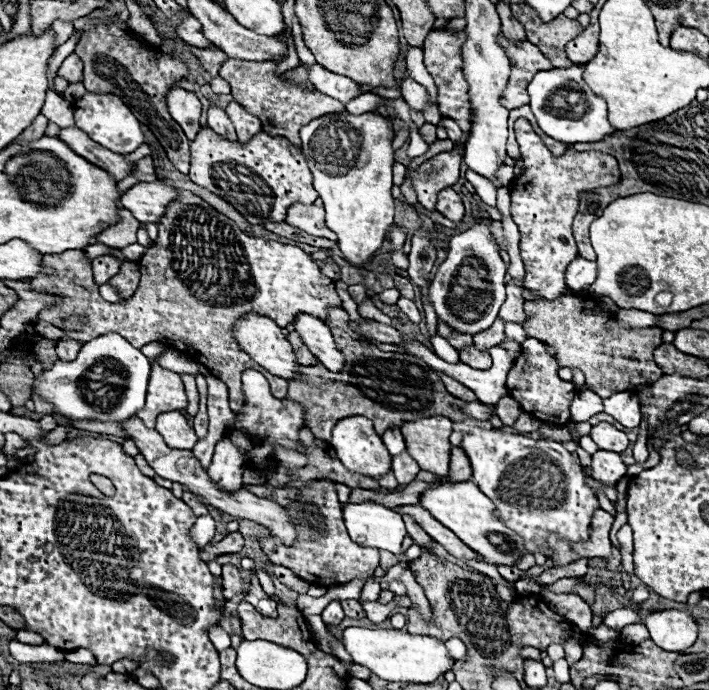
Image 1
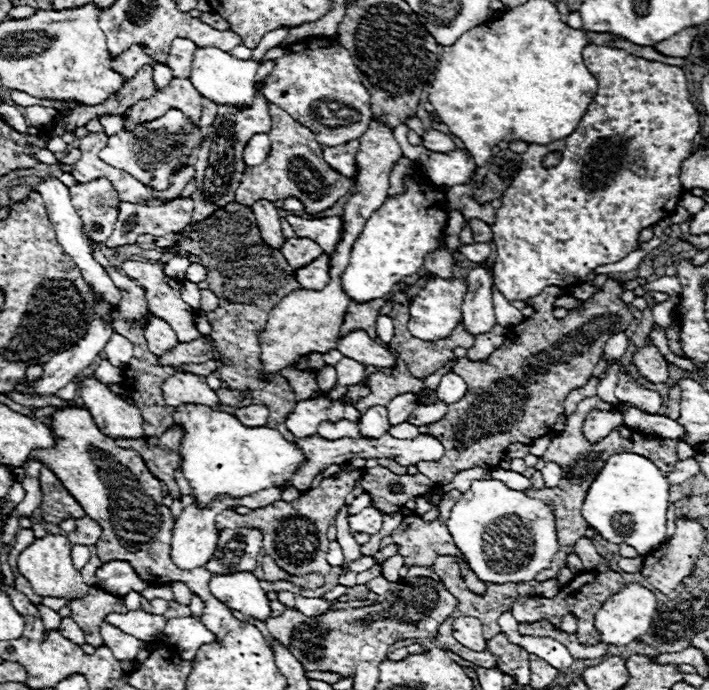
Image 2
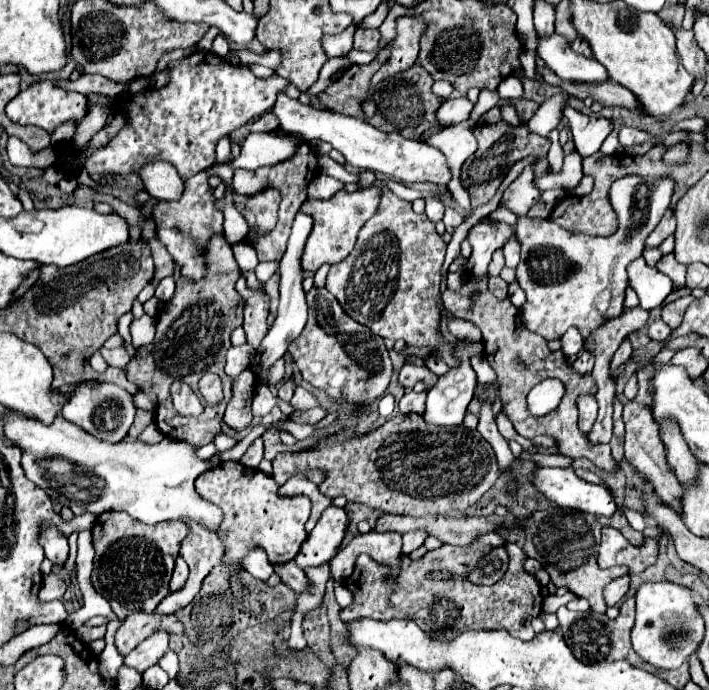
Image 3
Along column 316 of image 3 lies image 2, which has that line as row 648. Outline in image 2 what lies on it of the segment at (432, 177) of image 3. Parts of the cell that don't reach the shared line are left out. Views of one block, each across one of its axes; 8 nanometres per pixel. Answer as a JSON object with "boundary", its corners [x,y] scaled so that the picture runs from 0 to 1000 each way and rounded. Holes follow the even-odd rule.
{"boundary":[[[147,901],[141,907],[141,919],[144,919],[147,936],[152,936],[166,957],[189,957],[200,936],[200,930],[195,925],[172,916],[169,910],[164,910],[152,901]]]}

